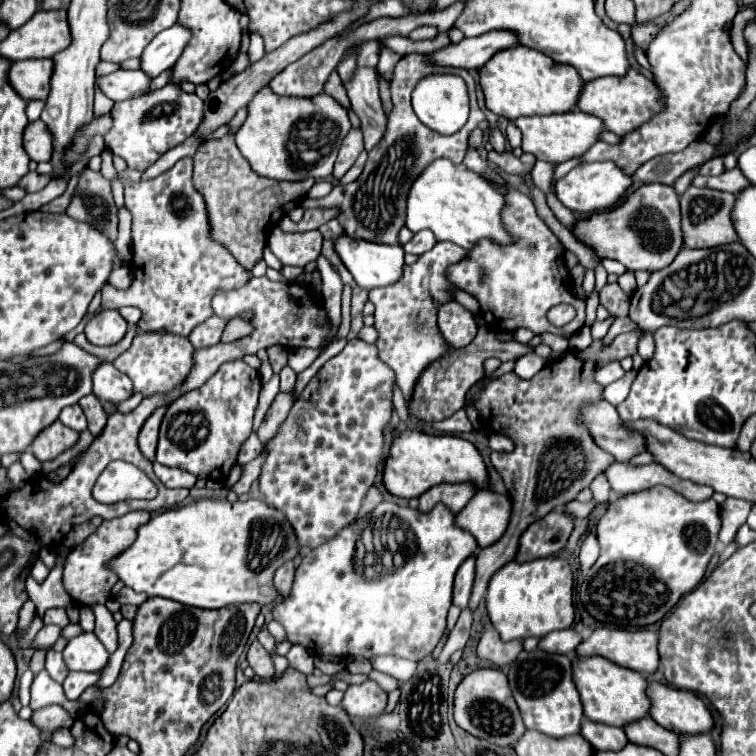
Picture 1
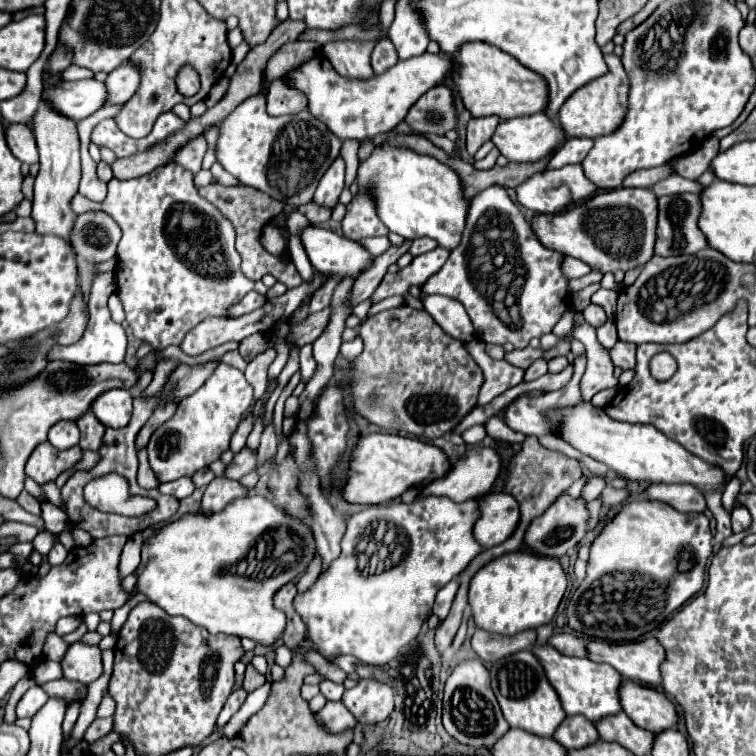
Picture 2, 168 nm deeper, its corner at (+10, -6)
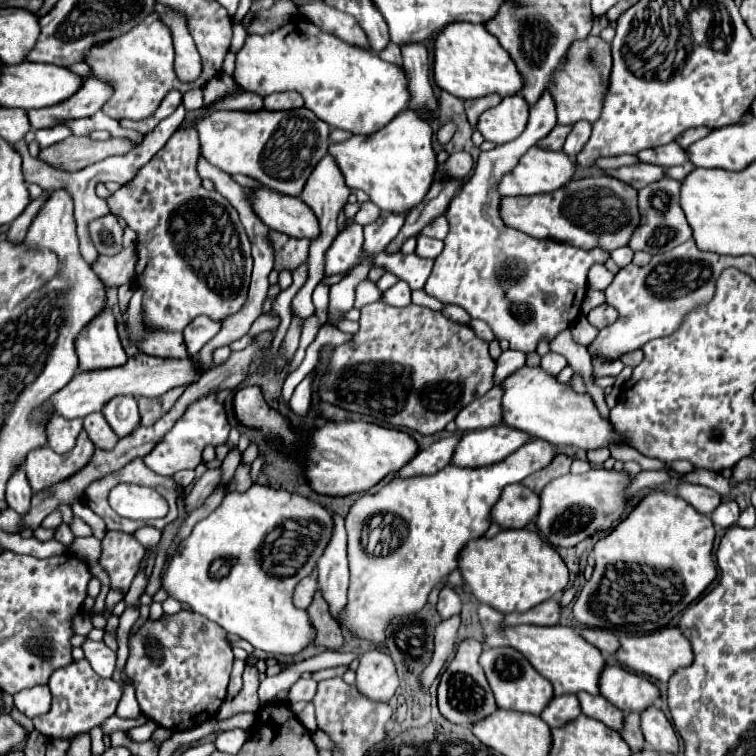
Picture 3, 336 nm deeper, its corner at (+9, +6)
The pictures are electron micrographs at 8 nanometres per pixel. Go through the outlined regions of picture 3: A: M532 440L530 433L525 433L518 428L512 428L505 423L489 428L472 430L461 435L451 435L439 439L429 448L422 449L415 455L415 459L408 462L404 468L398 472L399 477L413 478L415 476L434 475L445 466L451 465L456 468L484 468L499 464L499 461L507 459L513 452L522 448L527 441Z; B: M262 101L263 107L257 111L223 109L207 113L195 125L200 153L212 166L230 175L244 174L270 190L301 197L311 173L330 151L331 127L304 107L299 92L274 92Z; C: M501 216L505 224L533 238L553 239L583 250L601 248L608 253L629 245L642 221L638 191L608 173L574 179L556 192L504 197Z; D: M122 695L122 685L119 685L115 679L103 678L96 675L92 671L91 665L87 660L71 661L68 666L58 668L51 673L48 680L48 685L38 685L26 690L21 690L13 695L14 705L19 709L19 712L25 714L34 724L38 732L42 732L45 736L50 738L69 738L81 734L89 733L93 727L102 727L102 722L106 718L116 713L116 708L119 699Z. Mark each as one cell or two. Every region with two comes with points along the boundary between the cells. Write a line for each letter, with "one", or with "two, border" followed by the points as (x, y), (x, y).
A: two, border (461, 435), (450, 457), (449, 464)
B: two, border (263, 107), (273, 110), (303, 107)
C: one
D: two, border (48, 685), (47, 687), (51, 694), (49, 709), (45, 713), (32, 718)

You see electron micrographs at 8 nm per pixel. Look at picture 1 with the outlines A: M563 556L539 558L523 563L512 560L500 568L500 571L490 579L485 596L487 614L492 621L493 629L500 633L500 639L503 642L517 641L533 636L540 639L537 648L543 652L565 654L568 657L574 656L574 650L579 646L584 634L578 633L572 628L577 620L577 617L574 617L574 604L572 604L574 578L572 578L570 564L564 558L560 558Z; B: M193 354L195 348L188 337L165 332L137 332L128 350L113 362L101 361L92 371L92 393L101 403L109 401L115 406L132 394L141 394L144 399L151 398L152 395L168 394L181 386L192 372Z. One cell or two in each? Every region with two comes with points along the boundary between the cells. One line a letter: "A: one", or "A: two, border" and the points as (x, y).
A: two, border (571, 628), (551, 631), (540, 639)
B: two, border (112, 363), (129, 379), (132, 384), (133, 393)

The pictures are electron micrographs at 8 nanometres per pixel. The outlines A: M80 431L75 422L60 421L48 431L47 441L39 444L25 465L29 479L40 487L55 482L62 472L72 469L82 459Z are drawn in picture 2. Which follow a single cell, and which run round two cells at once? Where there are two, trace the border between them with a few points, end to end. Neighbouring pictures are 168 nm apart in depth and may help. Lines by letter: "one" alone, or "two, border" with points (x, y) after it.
A: two, border (46, 441), (49, 441), (59, 450), (78, 445)

